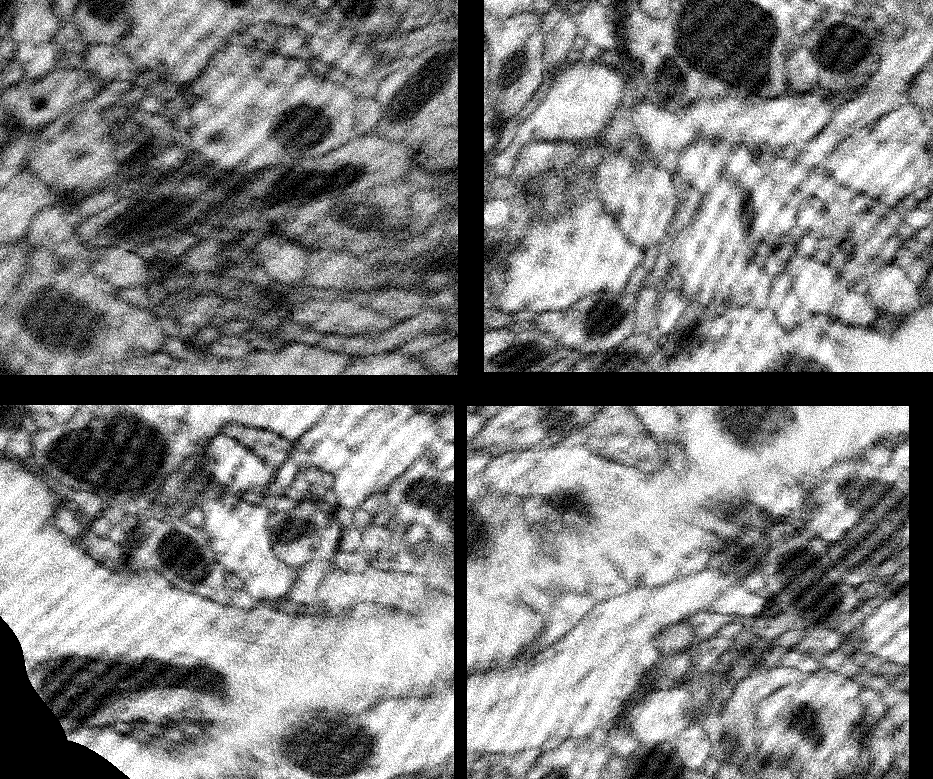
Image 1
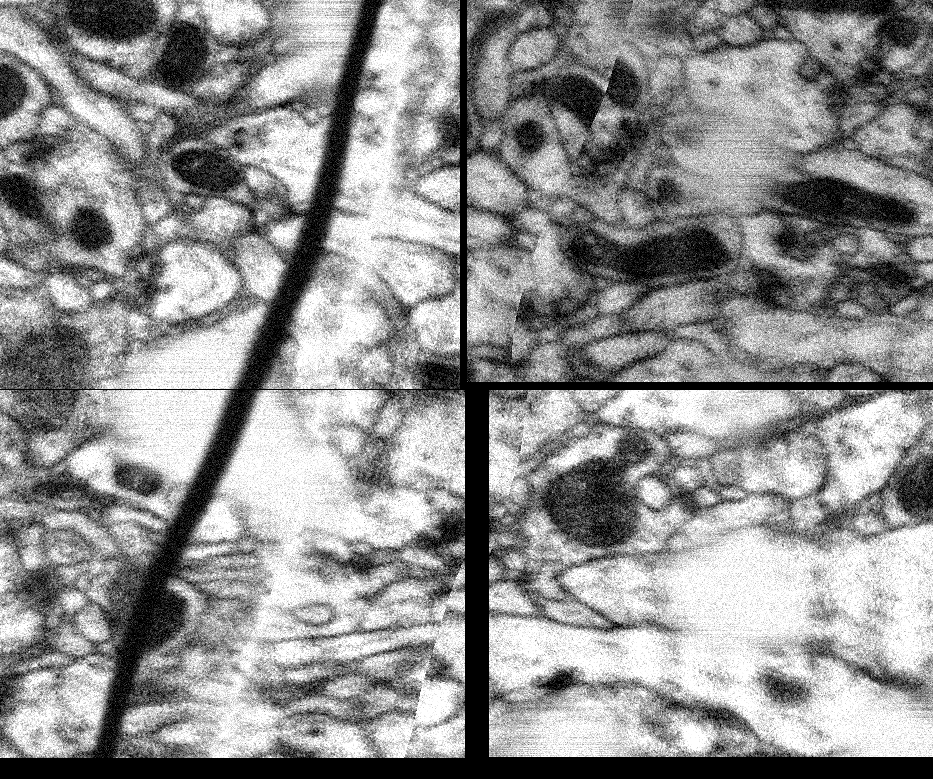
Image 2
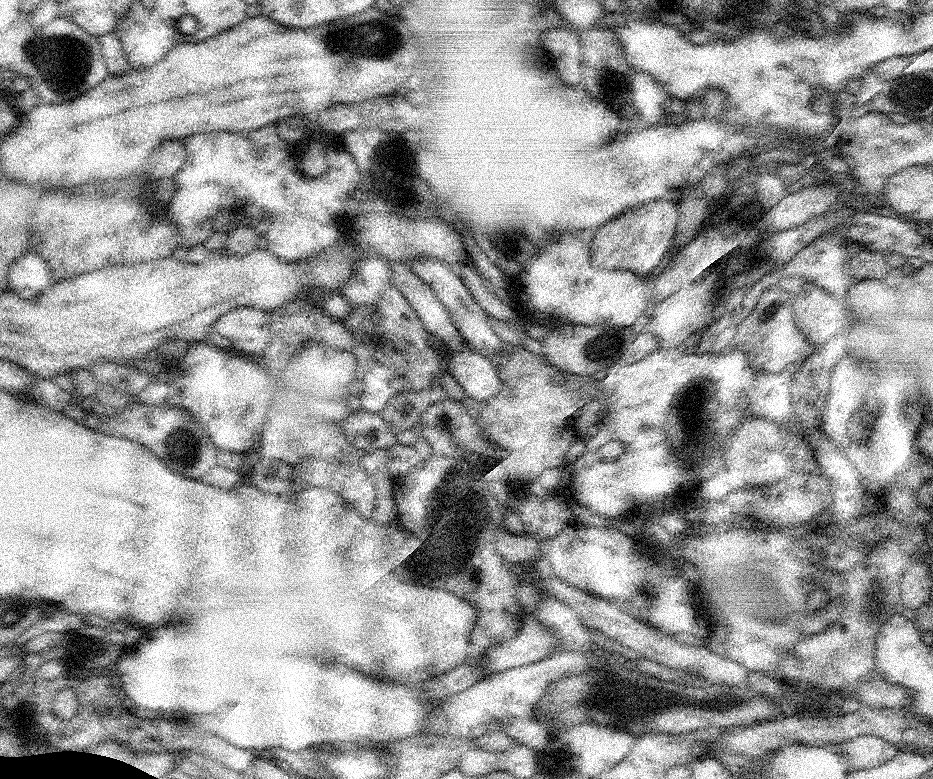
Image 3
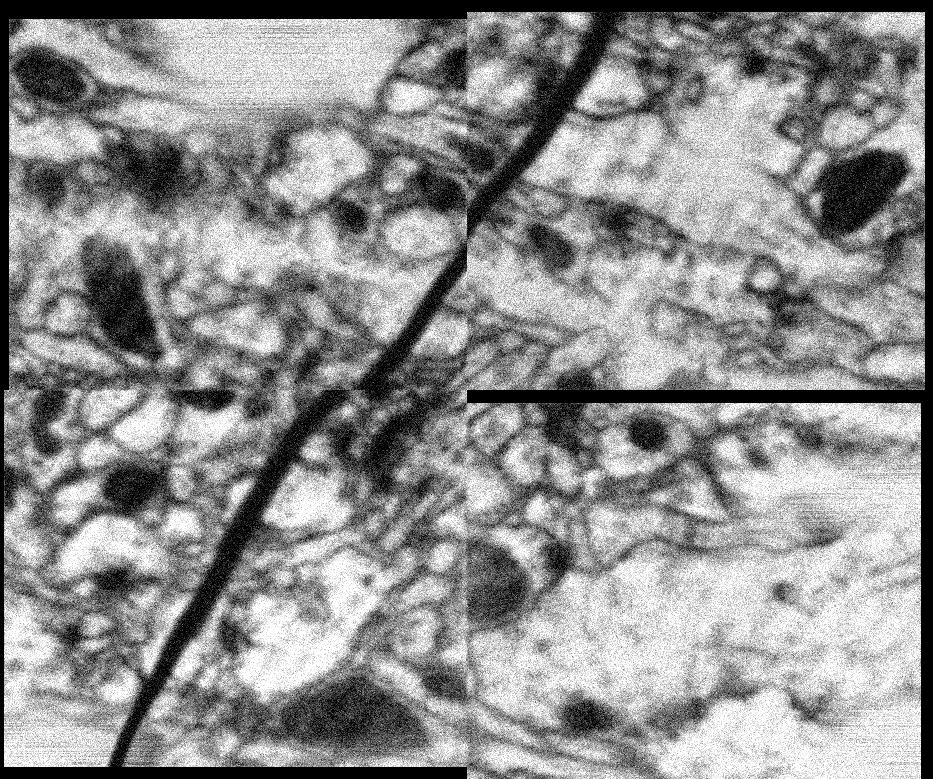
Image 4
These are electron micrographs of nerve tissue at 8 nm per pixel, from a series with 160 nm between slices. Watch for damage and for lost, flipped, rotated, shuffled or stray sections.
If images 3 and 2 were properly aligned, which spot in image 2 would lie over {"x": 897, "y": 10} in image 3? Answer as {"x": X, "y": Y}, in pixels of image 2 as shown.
{"x": 238, "y": 118}

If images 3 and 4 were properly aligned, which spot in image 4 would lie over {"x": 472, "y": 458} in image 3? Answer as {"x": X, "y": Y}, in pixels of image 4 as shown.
{"x": 479, "y": 519}

